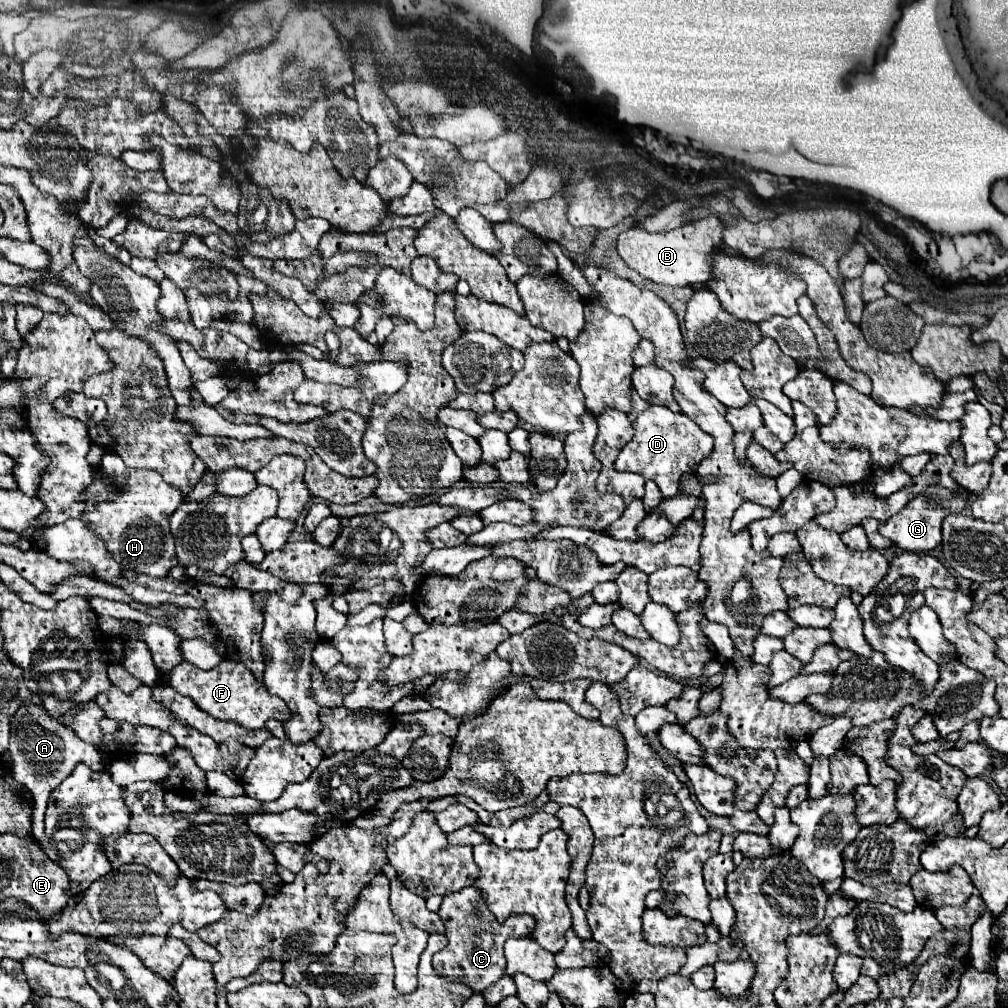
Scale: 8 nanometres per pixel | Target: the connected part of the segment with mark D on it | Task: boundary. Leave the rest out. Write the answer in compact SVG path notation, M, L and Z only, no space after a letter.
M648 407L636 417L634 437L620 451L614 467L616 471L632 471L644 479L652 479L658 483L664 497L672 497L678 493L680 477L712 451L713 443L713 438L700 431L700 427L696 427L684 413L674 413L666 407Z

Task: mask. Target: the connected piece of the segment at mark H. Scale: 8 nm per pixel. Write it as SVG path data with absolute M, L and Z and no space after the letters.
M104 453L102 469L108 473L110 483L116 487L116 499L98 501L88 499L82 519L88 521L98 535L106 541L112 557L130 571L144 573L148 577L166 577L168 571L178 563L174 553L174 539L168 531L170 515L180 507L184 495L176 487L164 483L162 475L152 469L130 469L116 453Z

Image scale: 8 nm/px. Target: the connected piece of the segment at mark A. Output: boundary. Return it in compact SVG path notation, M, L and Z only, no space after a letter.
M36 705L36 713L18 711L10 719L10 727L12 727L12 739L8 751L12 753L12 775L18 783L26 785L36 799L32 825L44 825L44 811L50 791L58 787L60 781L68 777L78 763L86 763L90 769L98 771L100 753L90 743L78 739L76 733L72 733L66 725L56 721L54 715L48 715L46 709L40 705Z

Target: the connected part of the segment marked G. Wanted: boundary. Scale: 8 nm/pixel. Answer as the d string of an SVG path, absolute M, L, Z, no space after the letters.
M940 485L936 487L928 487L924 491L934 491L930 495L916 495L900 513L892 515L892 519L888 519L882 527L880 527L880 535L884 535L886 539L890 539L896 547L900 547L902 551L912 551L912 553L928 553L932 549L936 549L942 541L942 521L946 515L950 513L958 513L966 507L966 499L968 493L952 493Z

